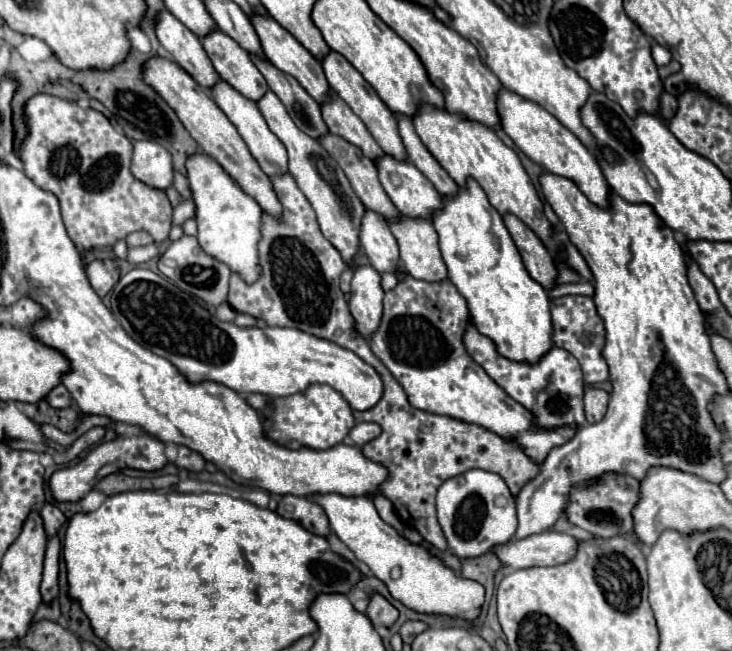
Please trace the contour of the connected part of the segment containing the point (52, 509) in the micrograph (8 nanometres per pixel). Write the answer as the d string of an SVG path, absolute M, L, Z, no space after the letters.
M45 503L43 511L41 511L41 519L43 519L47 539L53 539L57 535L59 527L65 523L65 515L53 503Z

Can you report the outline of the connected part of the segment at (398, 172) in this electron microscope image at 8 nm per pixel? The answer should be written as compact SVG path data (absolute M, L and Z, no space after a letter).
M381 155L375 159L379 181L399 211L405 215L429 217L429 207L437 207L441 195L435 191L433 183L411 163L399 161L391 155Z

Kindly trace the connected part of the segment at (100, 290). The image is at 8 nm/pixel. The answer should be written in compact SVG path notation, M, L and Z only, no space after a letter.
M93 261L87 267L87 277L89 277L95 293L99 297L103 297L113 289L113 283L117 283L119 267L113 261Z

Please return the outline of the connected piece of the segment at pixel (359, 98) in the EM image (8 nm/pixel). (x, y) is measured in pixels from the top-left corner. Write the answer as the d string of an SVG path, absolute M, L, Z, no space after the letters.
M329 51L323 59L319 59L319 63L325 71L329 87L335 89L341 95L341 99L345 99L345 103L349 103L353 113L365 123L365 127L369 127L369 133L377 139L381 149L383 151L393 151L393 155L401 155L401 159L407 159L405 147L401 147L401 137L397 135L397 121L393 119L393 113L381 101L381 97L375 93L375 89L363 79L363 75L337 51Z

